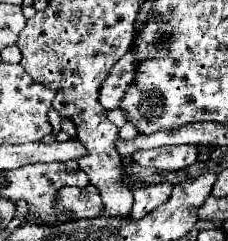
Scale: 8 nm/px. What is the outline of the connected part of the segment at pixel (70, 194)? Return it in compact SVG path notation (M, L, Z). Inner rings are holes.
M92 184L86 188L62 188L58 194L58 208L72 210L76 218L96 218L102 216L102 198Z

